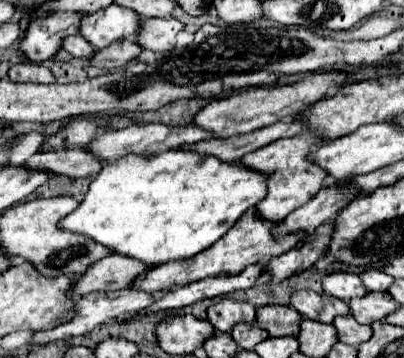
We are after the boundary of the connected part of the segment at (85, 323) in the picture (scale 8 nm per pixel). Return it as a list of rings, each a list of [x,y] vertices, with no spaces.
[[[117,290],[117,292],[111,292],[111,294],[87,294],[83,296],[79,302],[77,302],[77,316],[71,320],[71,322],[65,322],[53,330],[47,330],[47,332],[37,332],[35,334],[35,342],[53,342],[53,340],[61,340],[61,338],[71,338],[71,336],[81,336],[89,330],[93,330],[95,326],[99,324],[105,324],[105,322],[111,322],[115,318],[121,318],[125,314],[133,314],[133,312],[139,312],[139,310],[145,310],[149,308],[151,304],[155,304],[163,294],[139,294],[139,290]]]

